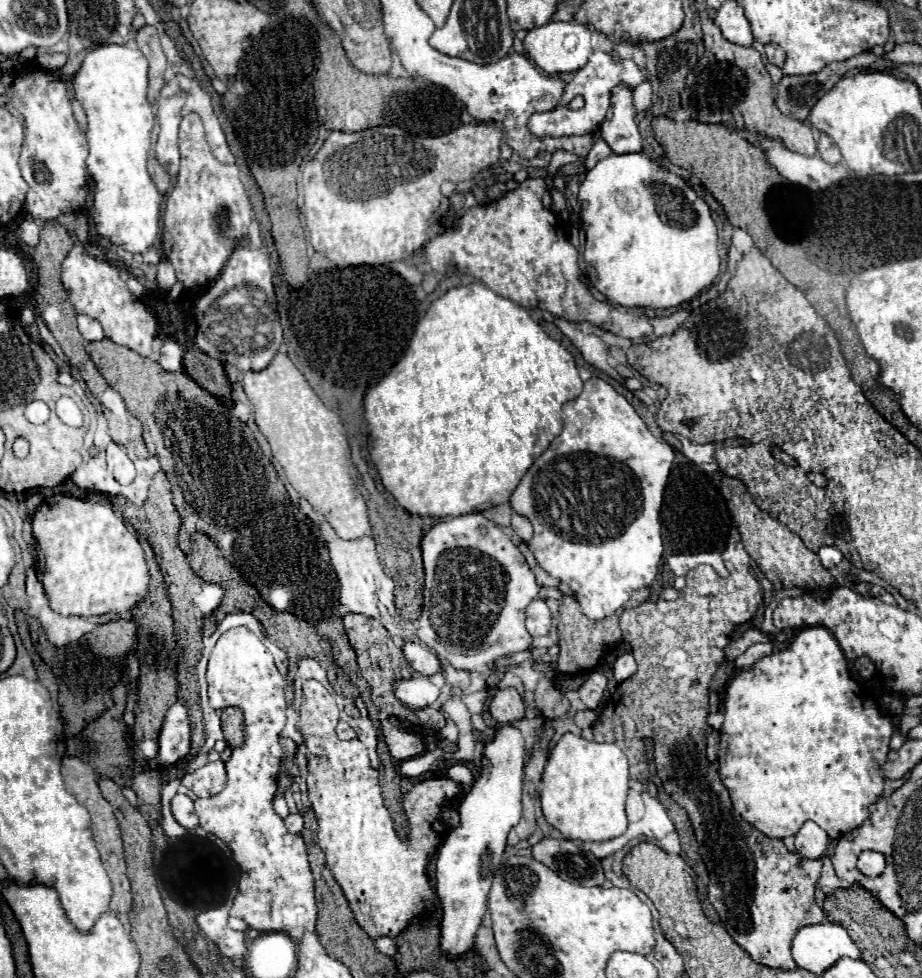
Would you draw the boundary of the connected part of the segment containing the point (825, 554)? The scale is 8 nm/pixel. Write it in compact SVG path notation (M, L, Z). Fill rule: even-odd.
M822 547L818 551L818 557L826 569L832 569L842 561L842 551L838 547Z

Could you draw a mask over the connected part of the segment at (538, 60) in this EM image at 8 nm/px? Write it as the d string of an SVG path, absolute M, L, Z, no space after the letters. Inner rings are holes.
M550 21L542 27L528 31L528 35L524 39L524 49L526 49L528 59L532 63L536 63L544 73L548 73L548 75L572 73L572 71L578 71L580 67L584 67L588 63L588 57L592 53L590 29L586 25L576 23L576 21L568 21L568 23Z

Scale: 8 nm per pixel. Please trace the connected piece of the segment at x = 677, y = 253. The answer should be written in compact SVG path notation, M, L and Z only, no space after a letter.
M612 153L610 157L602 159L594 169L590 169L580 185L580 193L578 193L578 205L580 205L580 217L584 223L584 231L586 231L586 251L584 251L584 261L586 261L586 271L588 277L592 281L592 285L604 293L608 297L608 301L622 305L622 307L652 307L652 309L668 309L668 307L676 307L688 299L692 299L696 293L700 293L702 289L710 287L712 281L718 277L720 273L720 257L718 257L718 247L716 247L716 225L712 221L710 209L706 205L706 201L702 197L698 197L694 193L692 187L686 185L686 181L666 169L662 169L660 165L656 165L654 161L650 161L648 157L644 157L642 153L626 153L626 155L616 155Z

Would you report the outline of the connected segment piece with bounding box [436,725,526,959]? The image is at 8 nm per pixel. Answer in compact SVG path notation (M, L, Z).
M514 725L498 727L492 741L484 745L480 777L458 805L460 827L450 831L438 851L436 891L442 903L442 949L452 959L474 945L474 935L486 911L492 875L502 859L508 831L522 817L524 755L526 743L520 729Z

